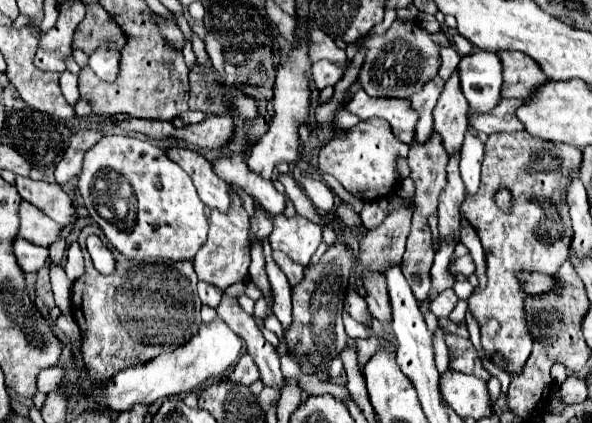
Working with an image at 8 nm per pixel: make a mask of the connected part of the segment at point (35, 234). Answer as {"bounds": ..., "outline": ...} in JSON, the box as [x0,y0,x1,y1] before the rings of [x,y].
{"bounds":[20,201,62,247],"outline":[[[22,201],[20,205],[20,235],[28,241],[34,241],[36,245],[50,247],[54,241],[60,239],[62,225],[46,217],[40,209],[30,205],[28,201]]]}

